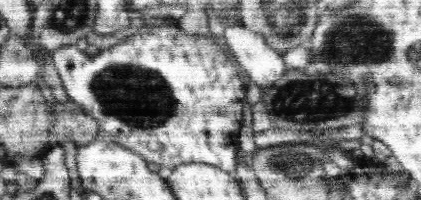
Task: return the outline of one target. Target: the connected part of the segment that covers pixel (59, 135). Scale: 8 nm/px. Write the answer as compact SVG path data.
M57 101L52 113L54 123L51 134L57 144L71 140L78 148L93 142L102 133L99 121L81 109L81 105L75 101Z

